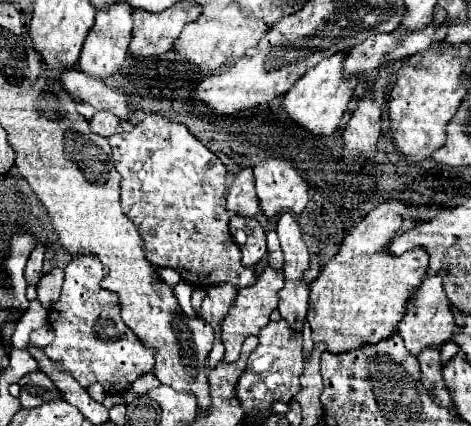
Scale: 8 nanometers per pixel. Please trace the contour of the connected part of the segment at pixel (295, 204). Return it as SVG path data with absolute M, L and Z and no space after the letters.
M266 158L254 166L260 208L268 218L280 212L300 214L308 204L308 184L284 158Z

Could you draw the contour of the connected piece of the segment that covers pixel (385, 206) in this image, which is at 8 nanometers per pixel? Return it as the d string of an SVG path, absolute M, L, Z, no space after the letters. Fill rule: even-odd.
M390 198L370 210L356 226L340 242L340 252L332 256L332 260L322 268L320 276L310 284L310 308L308 308L308 322L312 328L312 340L324 342L326 350L330 352L348 352L360 348L362 344L376 344L382 338L390 336L398 322L406 312L406 300L410 298L412 290L420 284L428 270L428 252L426 248L412 248L402 256L394 256L388 252L388 246L394 236L404 234L408 228L416 226L416 204L402 202Z

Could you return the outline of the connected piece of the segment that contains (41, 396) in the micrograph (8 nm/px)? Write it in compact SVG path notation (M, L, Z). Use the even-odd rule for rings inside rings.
M40 370L26 374L24 378L20 378L18 384L22 388L22 392L20 392L22 408L36 408L36 406L46 404L46 402L64 400L64 396L56 388L56 384Z

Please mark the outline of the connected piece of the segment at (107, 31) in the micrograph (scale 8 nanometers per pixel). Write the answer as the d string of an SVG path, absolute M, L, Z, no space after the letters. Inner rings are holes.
M116 2L116 4L108 4L106 8L98 8L96 22L82 46L82 54L78 60L80 70L94 78L106 78L118 72L128 52L130 36L132 36L132 6L128 2Z

